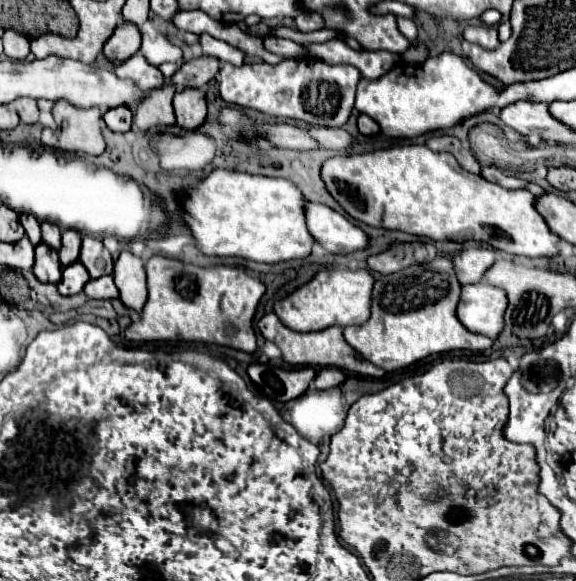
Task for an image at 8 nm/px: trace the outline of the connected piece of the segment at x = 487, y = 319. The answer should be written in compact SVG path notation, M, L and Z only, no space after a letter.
M488 283L462 285L456 317L468 331L492 339L502 329L502 309L506 309L506 295L502 289Z

